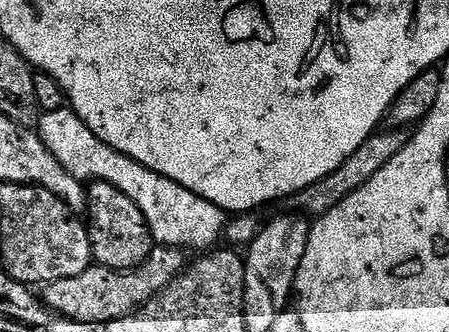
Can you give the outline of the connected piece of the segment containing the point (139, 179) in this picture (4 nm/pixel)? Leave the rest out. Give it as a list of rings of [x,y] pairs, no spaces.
[[[63,107],[42,113],[36,121],[36,132],[44,147],[48,147],[56,163],[60,163],[68,175],[83,183],[91,179],[112,183],[112,187],[124,191],[124,195],[128,195],[128,199],[140,207],[157,244],[202,247],[223,236],[228,217],[220,207],[208,203],[208,199],[200,199],[200,195],[188,191],[188,187],[180,187],[180,183],[172,183],[172,179],[164,179],[164,175],[148,171],[148,167],[136,163],[136,159],[120,155],[99,139],[73,109]]]

